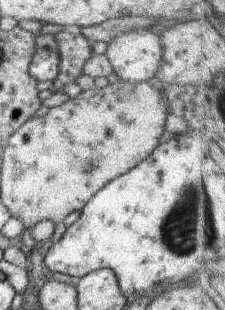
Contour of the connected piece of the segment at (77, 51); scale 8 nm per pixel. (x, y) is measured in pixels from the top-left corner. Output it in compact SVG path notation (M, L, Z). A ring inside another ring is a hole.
M66 28L61 32L55 32L59 52L58 72L51 85L53 93L61 91L61 88L82 72L81 68L86 59L93 54L90 42L77 29Z

